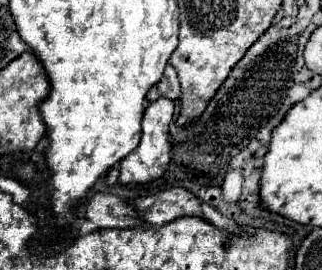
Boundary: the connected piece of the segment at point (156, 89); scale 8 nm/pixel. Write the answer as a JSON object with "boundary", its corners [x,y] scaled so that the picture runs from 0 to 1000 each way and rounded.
{"boundary":[[[516,241],[509,285],[460,337],[460,374],[484,374],[497,359],[516,359],[516,367],[534,367],[534,374],[559,367],[559,307],[553,307],[547,263],[528,241]]]}

